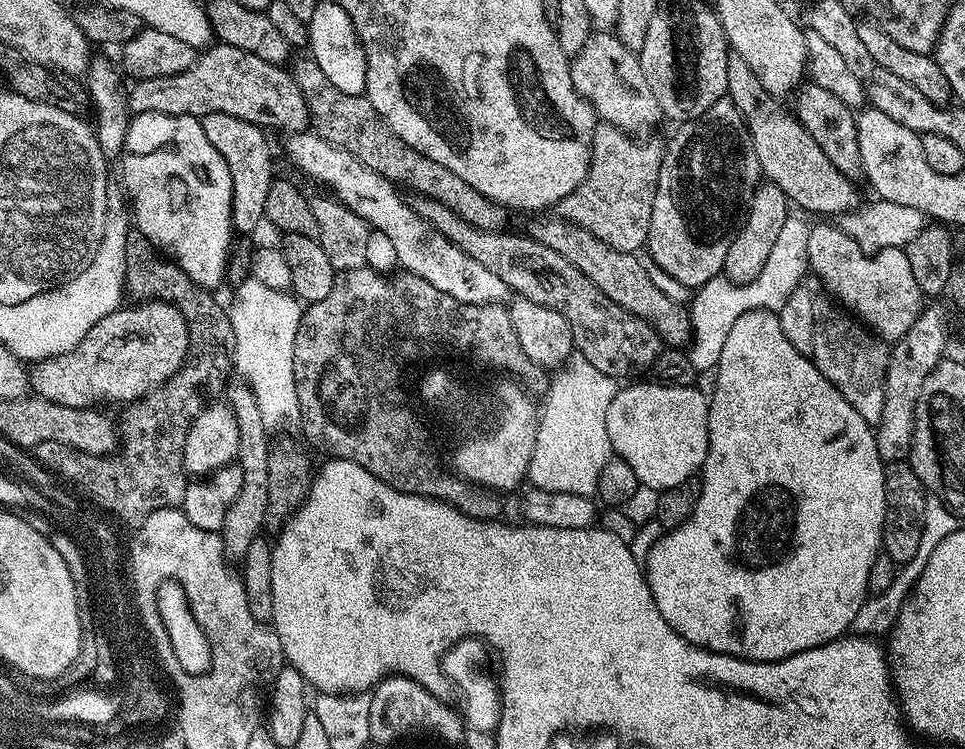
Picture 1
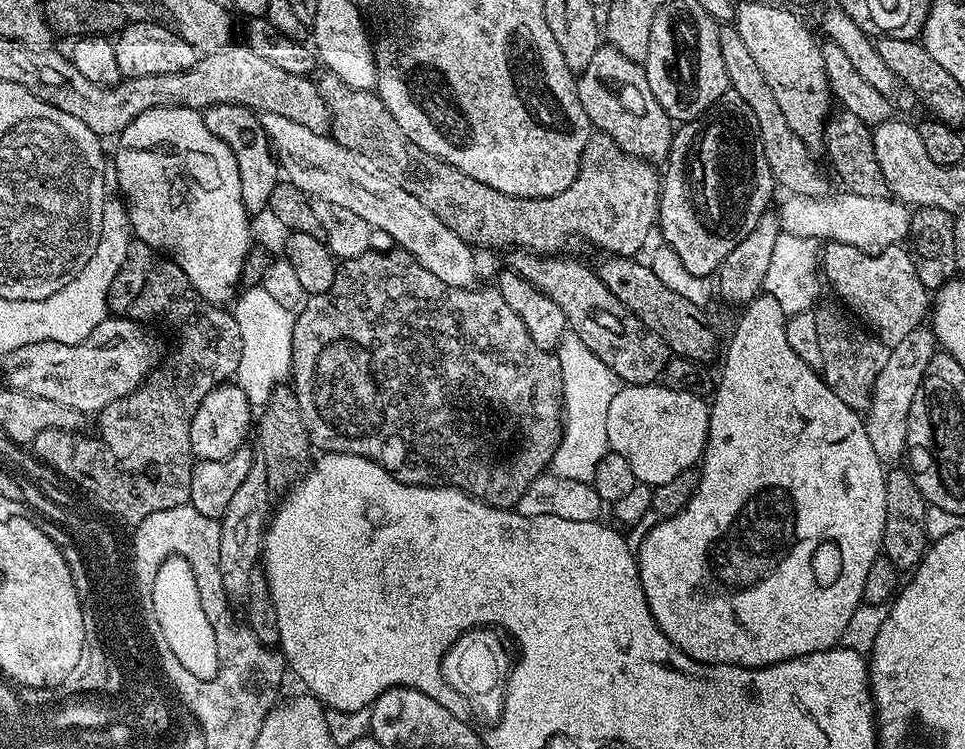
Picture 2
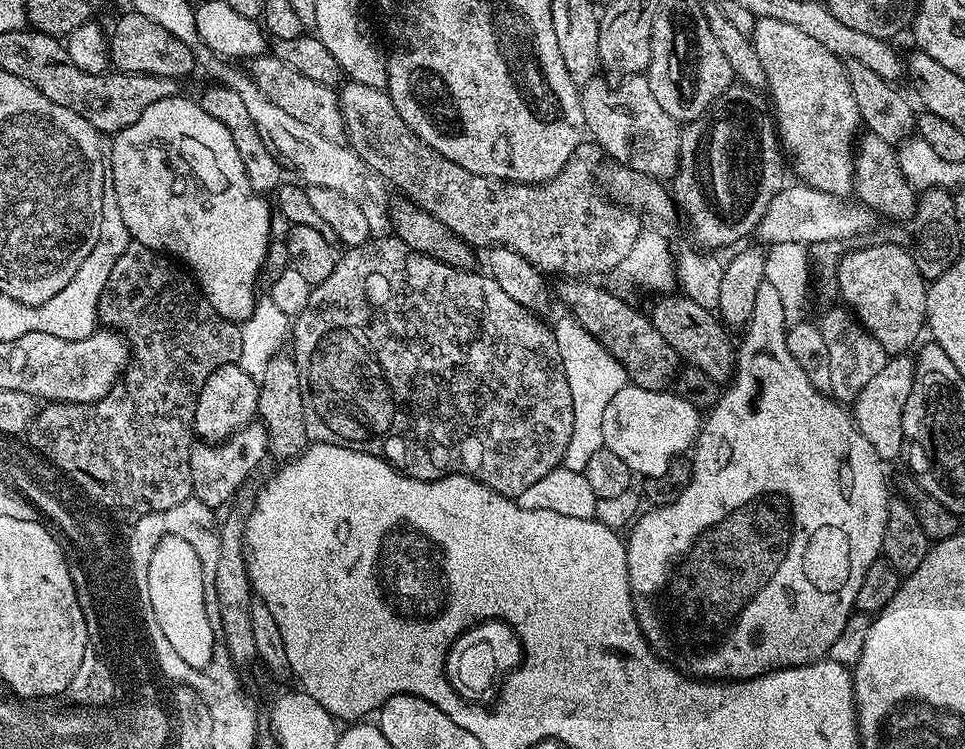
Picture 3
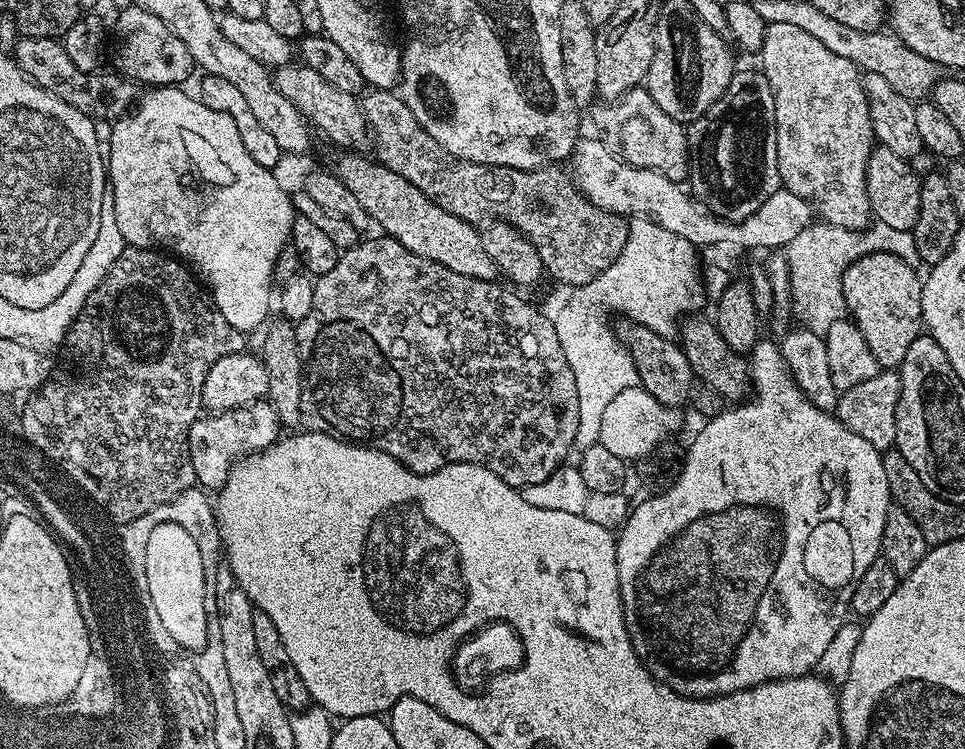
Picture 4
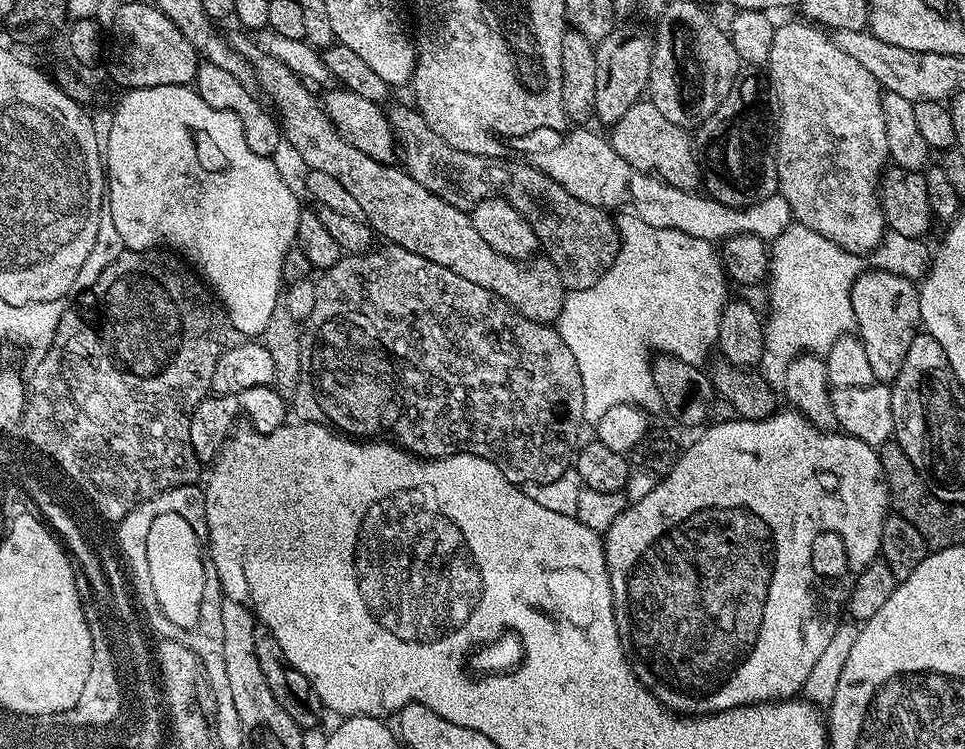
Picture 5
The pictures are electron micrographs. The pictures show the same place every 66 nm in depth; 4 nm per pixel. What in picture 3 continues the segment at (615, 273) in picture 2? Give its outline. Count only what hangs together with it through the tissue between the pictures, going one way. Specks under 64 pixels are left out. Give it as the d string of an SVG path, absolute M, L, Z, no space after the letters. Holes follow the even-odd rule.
M661 295L661 300L650 311L654 330L658 330L658 334L662 334L666 342L670 342L670 346L674 346L685 365L702 370L716 385L727 385L736 374L737 349L734 340L728 337L729 329L715 311L703 309L686 295L672 295Z

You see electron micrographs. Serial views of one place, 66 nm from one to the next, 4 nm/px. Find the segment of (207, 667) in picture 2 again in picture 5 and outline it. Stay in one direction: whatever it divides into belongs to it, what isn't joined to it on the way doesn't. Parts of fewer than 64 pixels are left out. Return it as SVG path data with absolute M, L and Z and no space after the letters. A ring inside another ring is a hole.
M161 516L152 525L149 541L146 542L146 552L150 586L162 614L172 623L173 629L191 629L199 618L199 606L202 604L202 580L198 570L205 557L199 533L178 516Z

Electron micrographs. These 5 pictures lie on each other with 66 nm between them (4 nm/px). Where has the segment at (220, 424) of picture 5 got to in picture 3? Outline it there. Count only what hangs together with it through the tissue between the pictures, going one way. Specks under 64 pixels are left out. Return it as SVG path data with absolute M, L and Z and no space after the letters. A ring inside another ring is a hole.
M253 422L238 429L232 436L218 444L207 442L193 443L190 450L190 478L192 496L198 502L213 510L220 507L247 482L252 471L265 459L269 459L268 435L263 424Z

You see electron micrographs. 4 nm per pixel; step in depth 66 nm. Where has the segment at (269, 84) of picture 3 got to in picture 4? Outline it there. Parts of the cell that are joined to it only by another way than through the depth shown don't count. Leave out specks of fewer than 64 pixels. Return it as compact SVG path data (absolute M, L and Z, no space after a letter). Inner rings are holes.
M299 62L284 64L275 69L274 81L276 89L294 105L313 129L316 128L332 144L348 150L364 150L370 144L370 129L364 116L361 101L355 96L346 94L343 90L330 86L326 78L314 74L314 70L305 68Z

